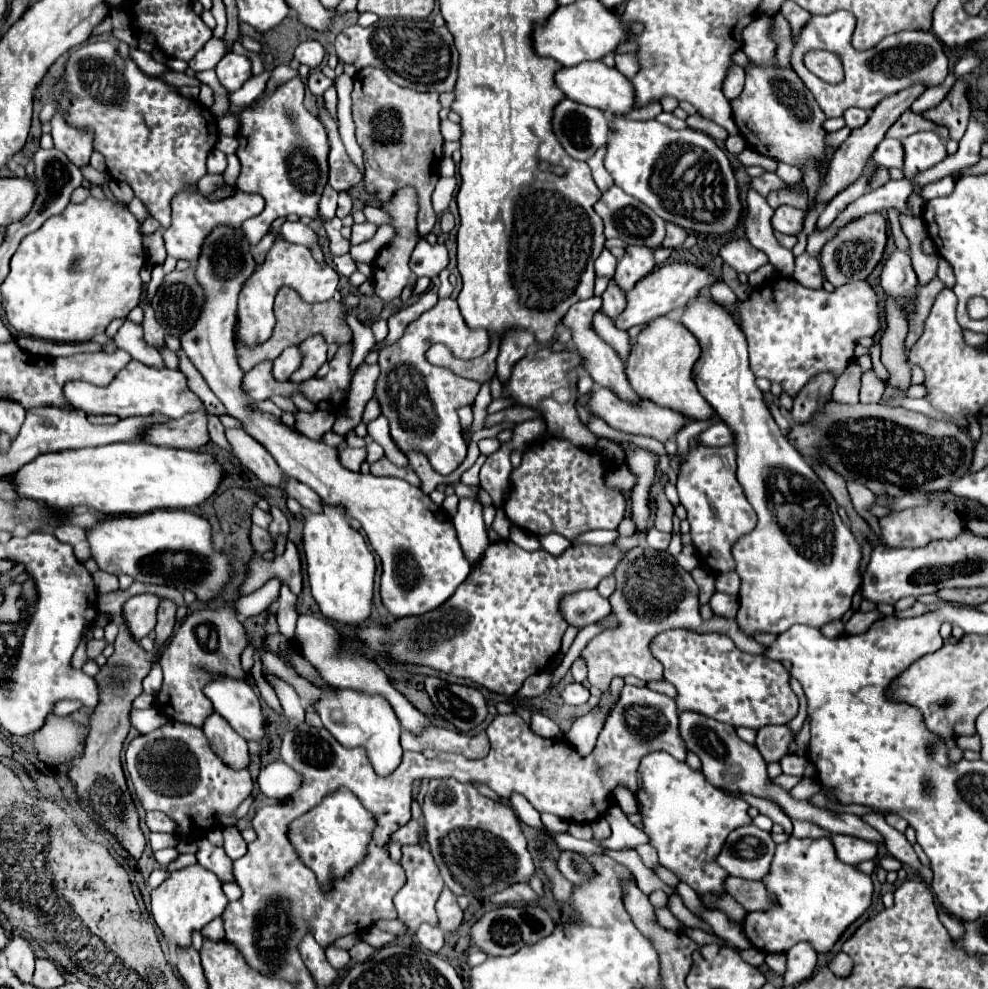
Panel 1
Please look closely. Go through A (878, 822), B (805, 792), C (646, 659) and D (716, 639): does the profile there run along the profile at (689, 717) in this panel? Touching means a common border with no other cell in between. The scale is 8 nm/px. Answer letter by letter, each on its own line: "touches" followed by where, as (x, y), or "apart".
A: touches (875, 829)
B: touches (795, 798)
C: apart
D: touches (709, 717)

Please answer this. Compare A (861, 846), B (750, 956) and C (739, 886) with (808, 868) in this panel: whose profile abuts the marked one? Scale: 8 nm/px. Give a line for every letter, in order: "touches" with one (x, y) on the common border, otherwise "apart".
A: touches (836, 854)
B: touches (758, 949)
C: touches (770, 894)

